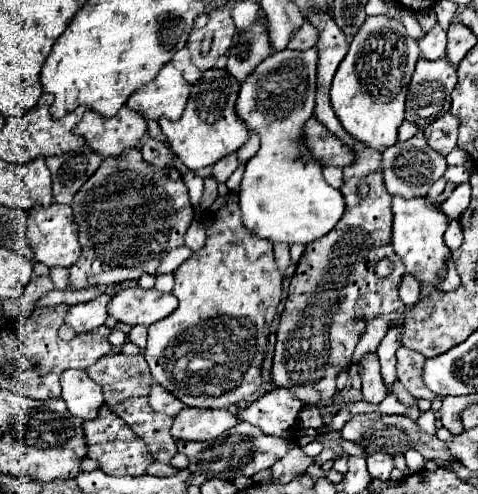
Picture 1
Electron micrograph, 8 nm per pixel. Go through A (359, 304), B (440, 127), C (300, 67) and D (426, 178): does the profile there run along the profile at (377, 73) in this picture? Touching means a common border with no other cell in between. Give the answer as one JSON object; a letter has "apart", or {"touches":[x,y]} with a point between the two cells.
{"A":{"touches":[336,114]},"B":"apart","C":"apart","D":{"touches":[389,145]}}

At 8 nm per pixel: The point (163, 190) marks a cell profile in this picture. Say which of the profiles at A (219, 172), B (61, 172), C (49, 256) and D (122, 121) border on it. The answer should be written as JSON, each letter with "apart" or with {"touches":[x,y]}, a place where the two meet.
{"A":"apart","B":{"touches":[86,181]},"C":{"touches":[77,236]},"D":{"touches":[122,152]}}

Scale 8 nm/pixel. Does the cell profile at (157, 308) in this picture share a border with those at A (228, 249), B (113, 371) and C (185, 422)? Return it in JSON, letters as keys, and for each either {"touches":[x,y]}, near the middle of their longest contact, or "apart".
{"A":{"touches":[167,315]},"B":"apart","C":"apart"}

